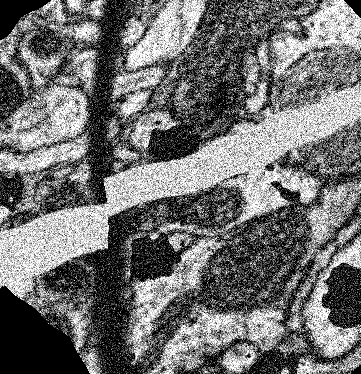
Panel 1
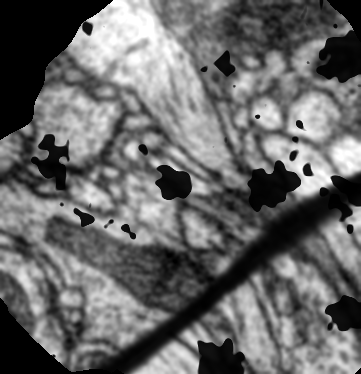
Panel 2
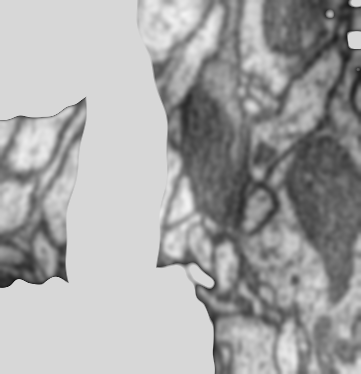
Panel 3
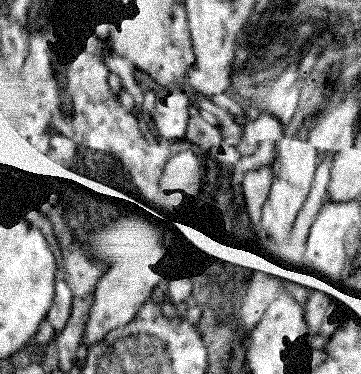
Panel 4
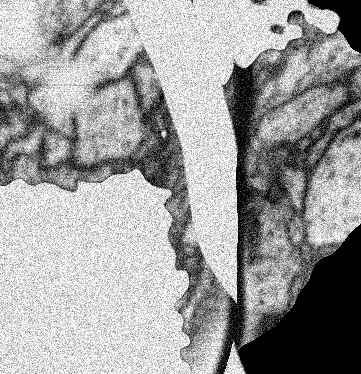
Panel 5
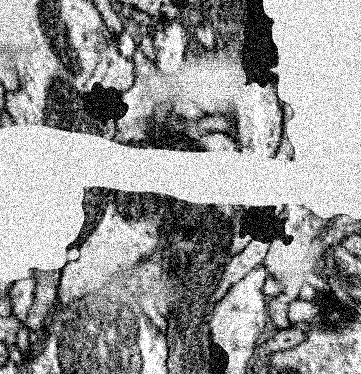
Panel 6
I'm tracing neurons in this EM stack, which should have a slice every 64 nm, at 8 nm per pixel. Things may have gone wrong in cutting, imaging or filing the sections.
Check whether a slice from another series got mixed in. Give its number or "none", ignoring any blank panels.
none

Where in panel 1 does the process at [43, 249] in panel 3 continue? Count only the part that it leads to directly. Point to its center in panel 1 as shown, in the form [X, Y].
[83, 172]

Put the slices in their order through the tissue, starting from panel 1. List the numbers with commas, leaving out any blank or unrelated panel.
1, 6, 4, 3, 2, 5

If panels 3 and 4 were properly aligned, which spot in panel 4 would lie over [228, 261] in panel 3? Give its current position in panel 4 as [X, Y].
[164, 126]

